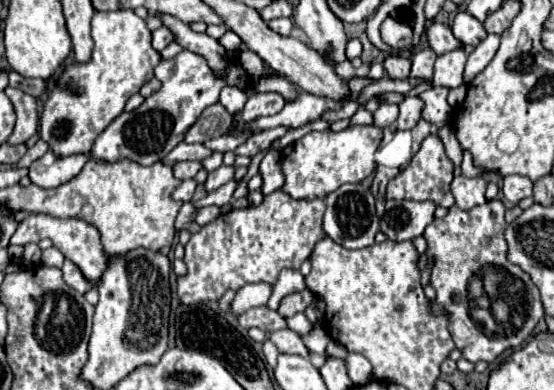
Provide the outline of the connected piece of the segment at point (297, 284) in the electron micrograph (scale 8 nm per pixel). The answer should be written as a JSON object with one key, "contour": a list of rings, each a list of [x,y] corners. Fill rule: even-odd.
{"contour":[[[284,269],[284,271],[280,273],[280,277],[278,277],[274,289],[272,289],[268,307],[276,311],[276,309],[278,309],[278,303],[280,303],[282,297],[290,295],[292,291],[300,293],[300,291],[304,291],[304,289],[306,289],[306,281],[304,281],[302,273],[300,273],[300,271],[294,271],[294,269]]]}

